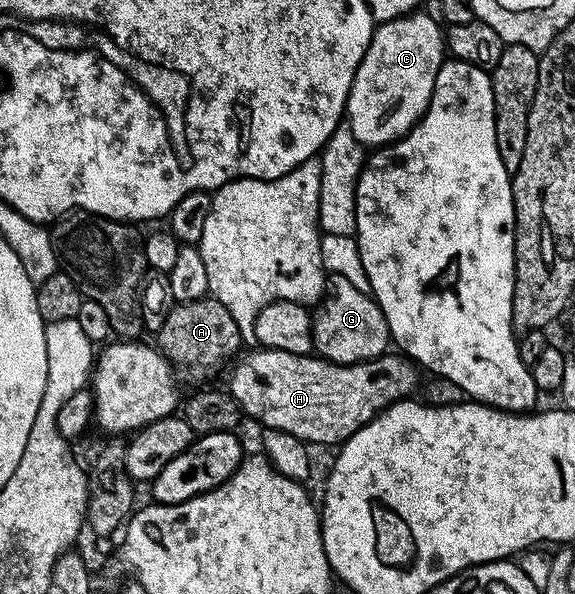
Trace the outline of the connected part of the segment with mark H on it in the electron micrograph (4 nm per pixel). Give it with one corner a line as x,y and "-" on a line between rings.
255,349
247,355
241,354
231,368
232,376
226,383
226,389
240,406
241,412
261,423
261,428
269,431
285,431
298,437
306,445
312,443
333,443
339,445
348,439
362,425
386,410
391,403
409,398
416,387
417,364
403,354
385,353
377,359
367,359
364,363
331,363
315,354
299,355
285,351

